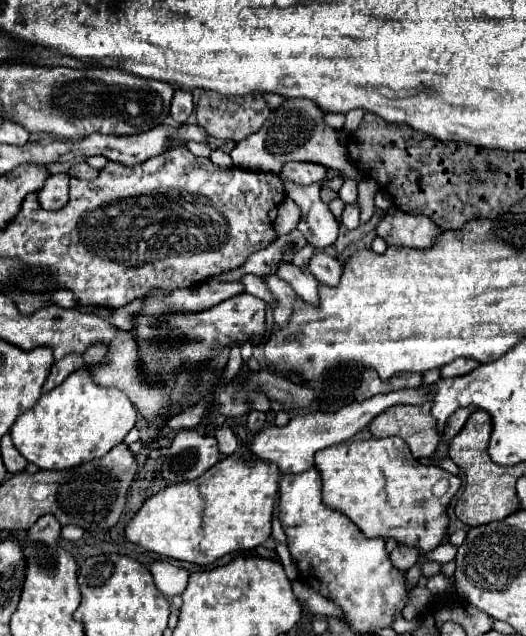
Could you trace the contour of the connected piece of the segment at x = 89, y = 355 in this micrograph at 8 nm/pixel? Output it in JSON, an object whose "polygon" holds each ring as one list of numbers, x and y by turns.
{"polygon":[[96,345,96,347,91,347,88,349,88,351,86,351,83,361,89,365,92,365,94,363,100,362,105,354,106,347,104,347,104,345]]}

